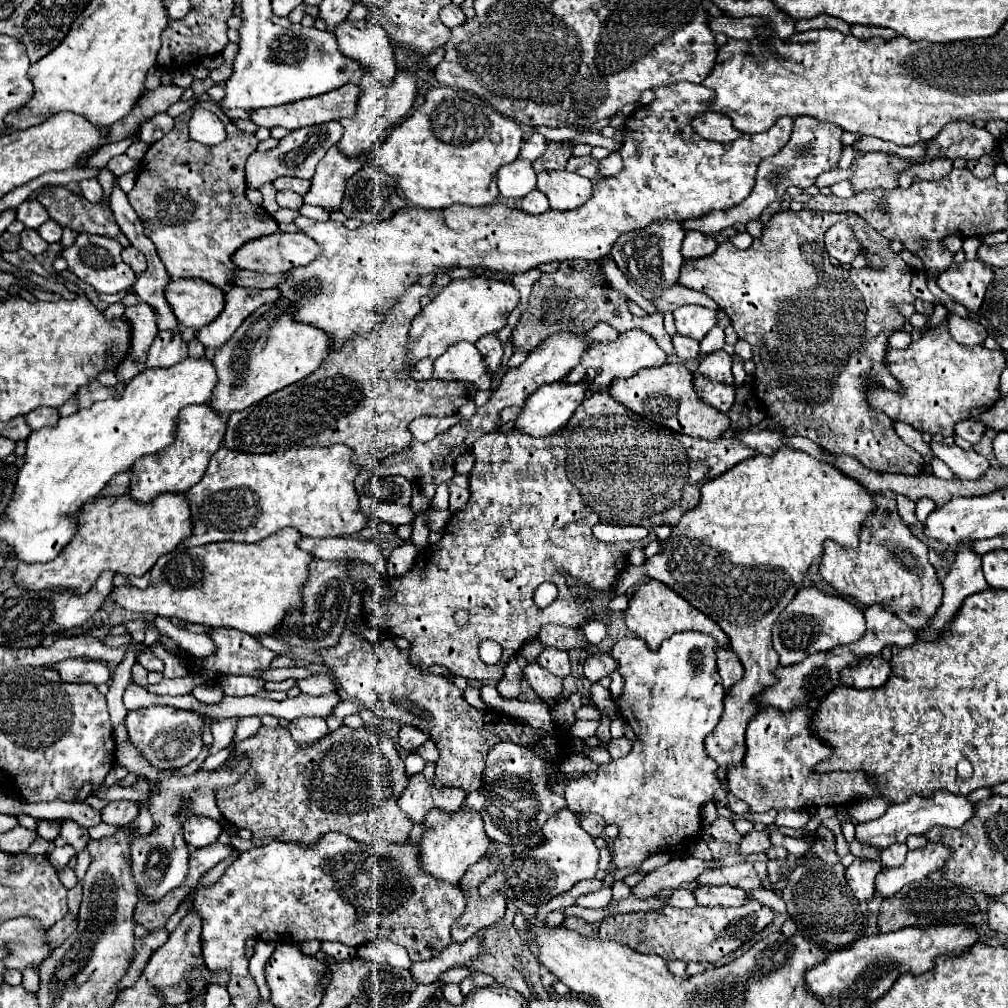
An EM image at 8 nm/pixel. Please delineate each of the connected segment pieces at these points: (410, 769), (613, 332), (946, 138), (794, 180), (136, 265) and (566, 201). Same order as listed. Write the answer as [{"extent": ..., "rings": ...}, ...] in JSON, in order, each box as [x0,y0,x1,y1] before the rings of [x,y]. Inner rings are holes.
[{"extent":[405,753,425,777],"rings":[[[417,753],[407,755],[407,759],[405,759],[405,769],[407,769],[407,775],[409,775],[409,777],[413,777],[413,775],[421,773],[421,771],[423,771],[423,767],[425,767],[425,761],[423,761]]]},{"extent":[587,323,619,341],"rings":[[[597,323],[587,335],[591,341],[615,341],[615,337],[619,337],[619,331],[607,323]]]},{"extent":[927,121,997,159],"rings":[[[955,121],[945,125],[945,129],[929,143],[927,157],[949,157],[949,159],[979,159],[995,149],[997,139],[987,131],[975,125],[967,125],[965,121]]]},{"extent":[681,115,843,237],"rings":[[[807,115],[795,117],[795,125],[793,125],[793,133],[791,133],[789,143],[779,153],[775,153],[771,157],[765,157],[759,163],[757,183],[755,183],[755,187],[753,187],[749,197],[745,201],[741,201],[739,205],[735,205],[733,209],[729,209],[729,211],[715,211],[715,213],[707,213],[707,215],[703,215],[699,219],[683,221],[681,223],[683,229],[685,231],[699,231],[699,233],[707,233],[707,235],[715,237],[717,233],[721,233],[727,227],[735,227],[737,223],[747,225],[749,221],[759,219],[761,213],[773,201],[781,201],[783,199],[785,191],[791,185],[807,189],[807,187],[811,187],[817,181],[817,177],[823,171],[837,169],[837,163],[839,163],[841,153],[843,153],[841,135],[843,135],[843,129],[839,129],[839,125],[831,125],[831,123],[825,123],[825,121],[819,121],[815,117],[807,117]]]},{"extent":[123,247,147,275],"rings":[[[127,247],[127,249],[123,249],[123,261],[137,273],[137,275],[141,275],[145,269],[147,269],[147,261],[145,261],[145,255],[139,251],[139,249],[135,249],[135,247]]]},{"extent":[537,171,591,209],"rings":[[[543,171],[537,175],[537,189],[547,195],[551,209],[575,209],[591,197],[591,179],[569,171]]]}]

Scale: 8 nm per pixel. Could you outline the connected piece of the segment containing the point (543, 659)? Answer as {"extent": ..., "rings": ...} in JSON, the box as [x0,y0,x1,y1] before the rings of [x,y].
{"extent":[537,649,569,677],"rings":[[[545,649],[539,657],[537,657],[539,665],[545,665],[553,675],[557,677],[565,677],[569,671],[569,655],[567,651],[559,651],[559,649]]]}

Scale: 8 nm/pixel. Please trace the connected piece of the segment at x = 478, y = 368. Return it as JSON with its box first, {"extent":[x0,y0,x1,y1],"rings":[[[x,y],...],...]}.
{"extent":[433,343,491,389],"rings":[[[457,343],[447,349],[433,363],[433,379],[455,379],[475,383],[477,389],[489,389],[491,377],[485,369],[485,361],[473,343]]]}

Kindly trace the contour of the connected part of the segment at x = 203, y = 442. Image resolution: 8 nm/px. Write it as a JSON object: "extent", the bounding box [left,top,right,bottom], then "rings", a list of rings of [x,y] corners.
{"extent":[129,403,227,503],"rings":[[[209,403],[187,405],[187,409],[179,413],[177,425],[179,429],[175,429],[175,441],[167,445],[167,449],[161,449],[155,455],[141,457],[133,465],[129,495],[141,503],[149,503],[161,493],[185,493],[187,489],[191,489],[207,471],[209,459],[217,451],[217,447],[223,443],[223,433],[227,431],[225,417],[219,417],[219,413],[211,413]]]}

